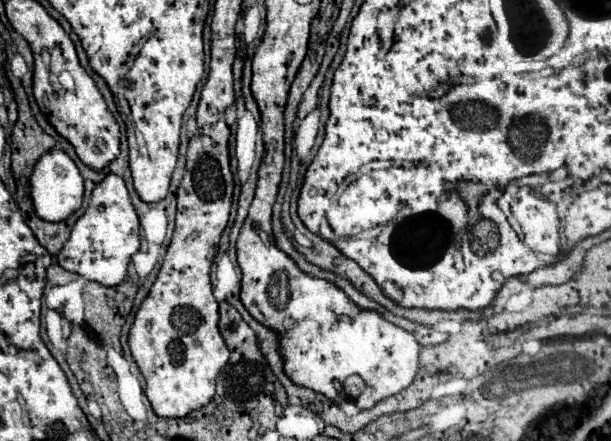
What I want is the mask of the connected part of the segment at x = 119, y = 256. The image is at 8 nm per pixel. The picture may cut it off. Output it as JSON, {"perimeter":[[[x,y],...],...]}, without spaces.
{"perimeter":[[[105,178],[91,194],[85,214],[77,220],[71,238],[59,252],[59,264],[103,286],[117,286],[127,274],[131,256],[139,250],[139,218],[129,200],[123,178]]]}

